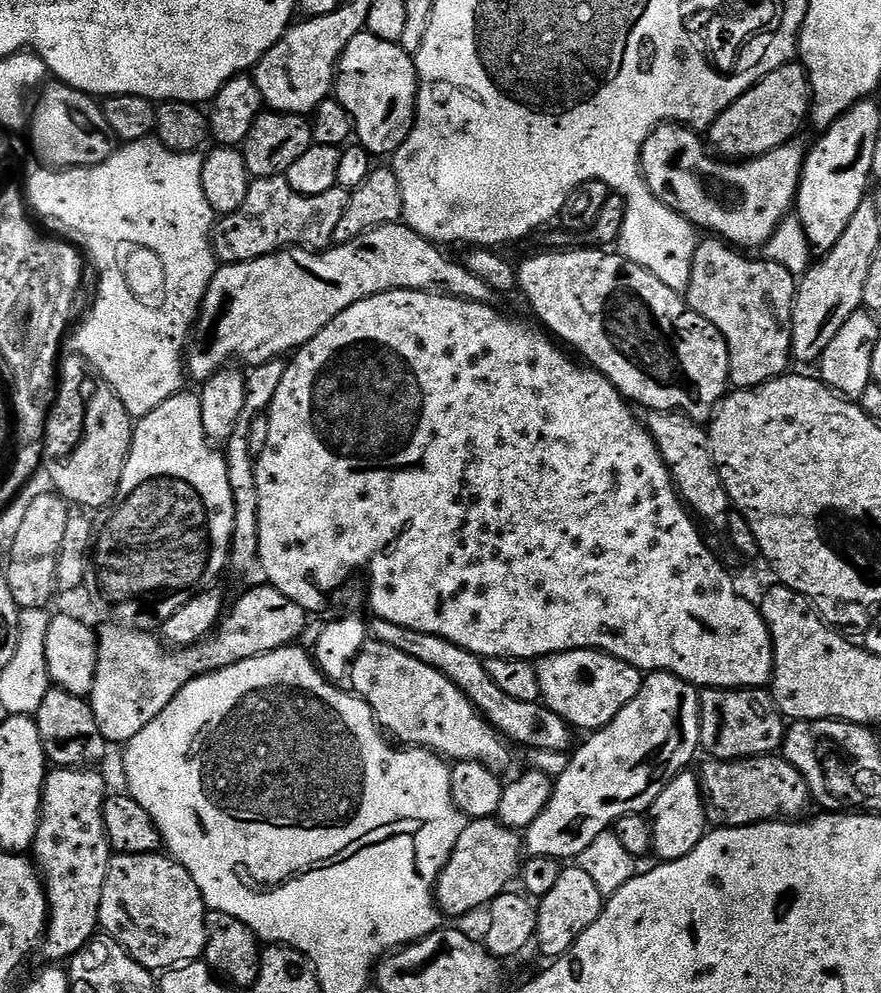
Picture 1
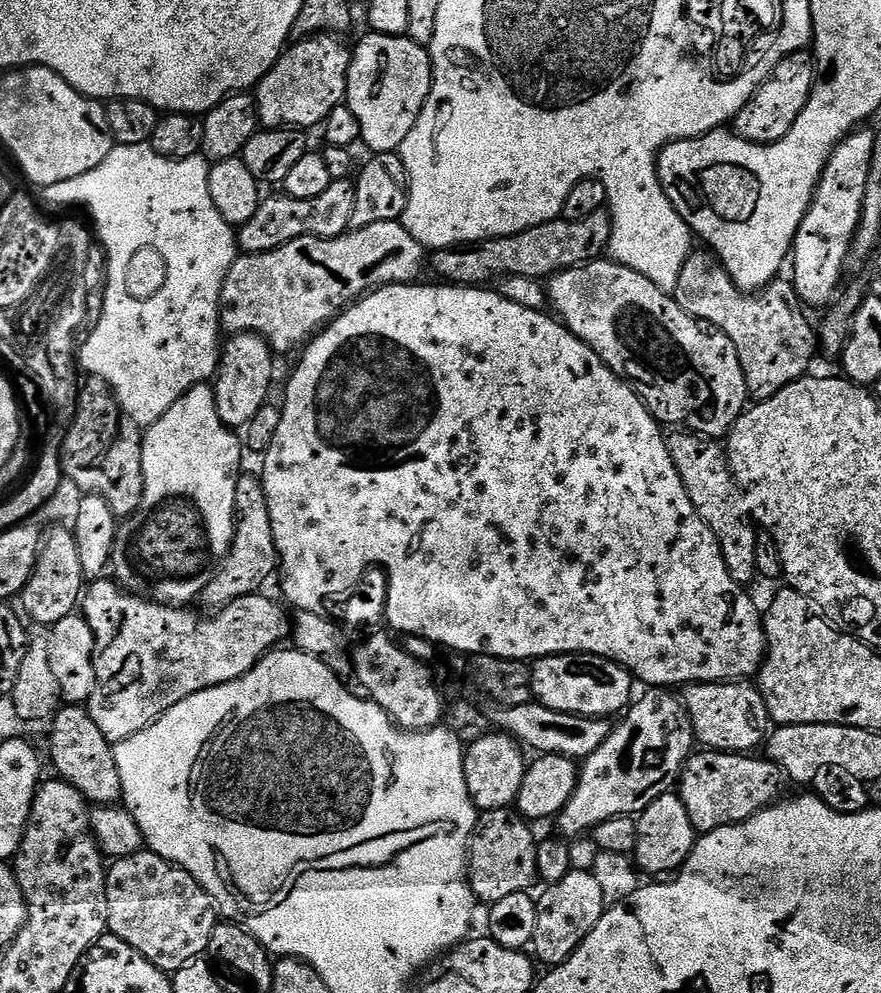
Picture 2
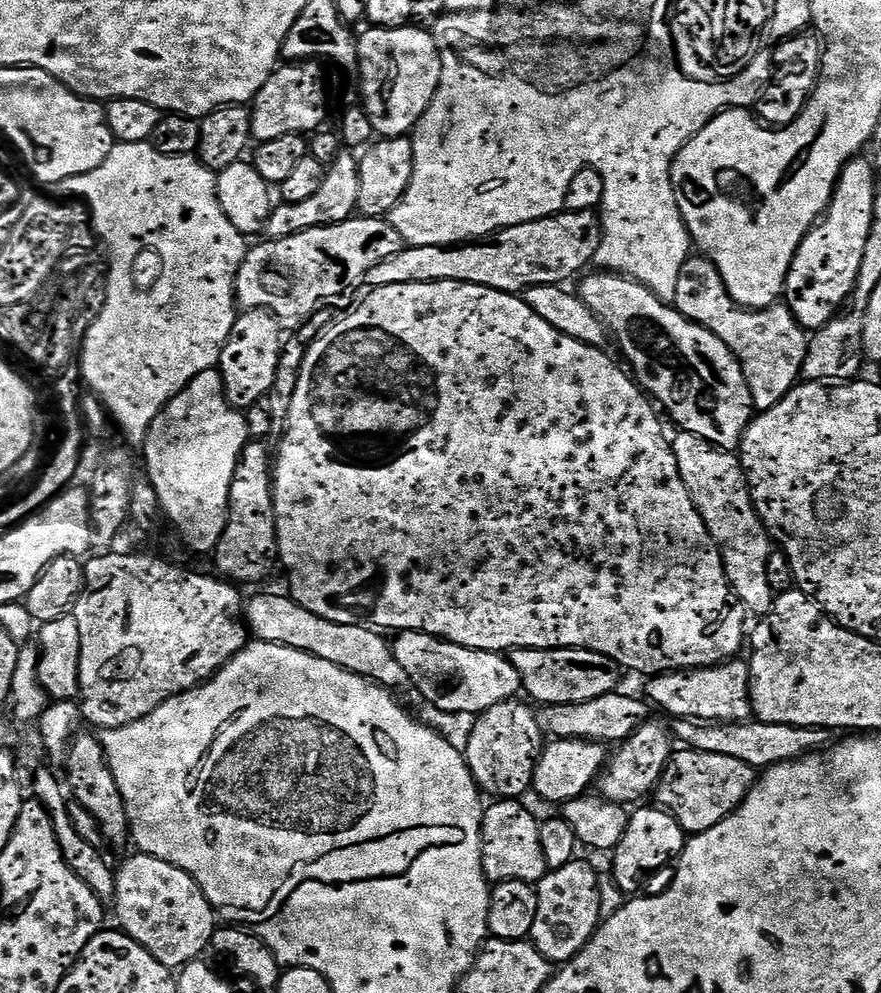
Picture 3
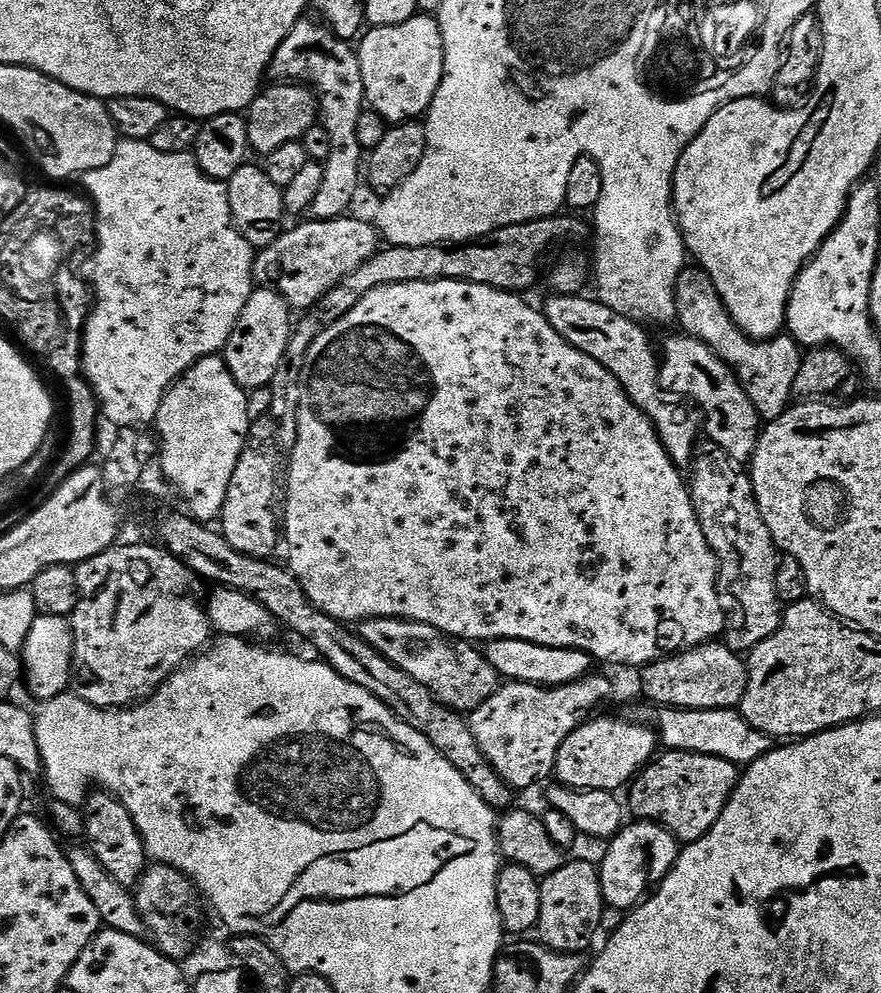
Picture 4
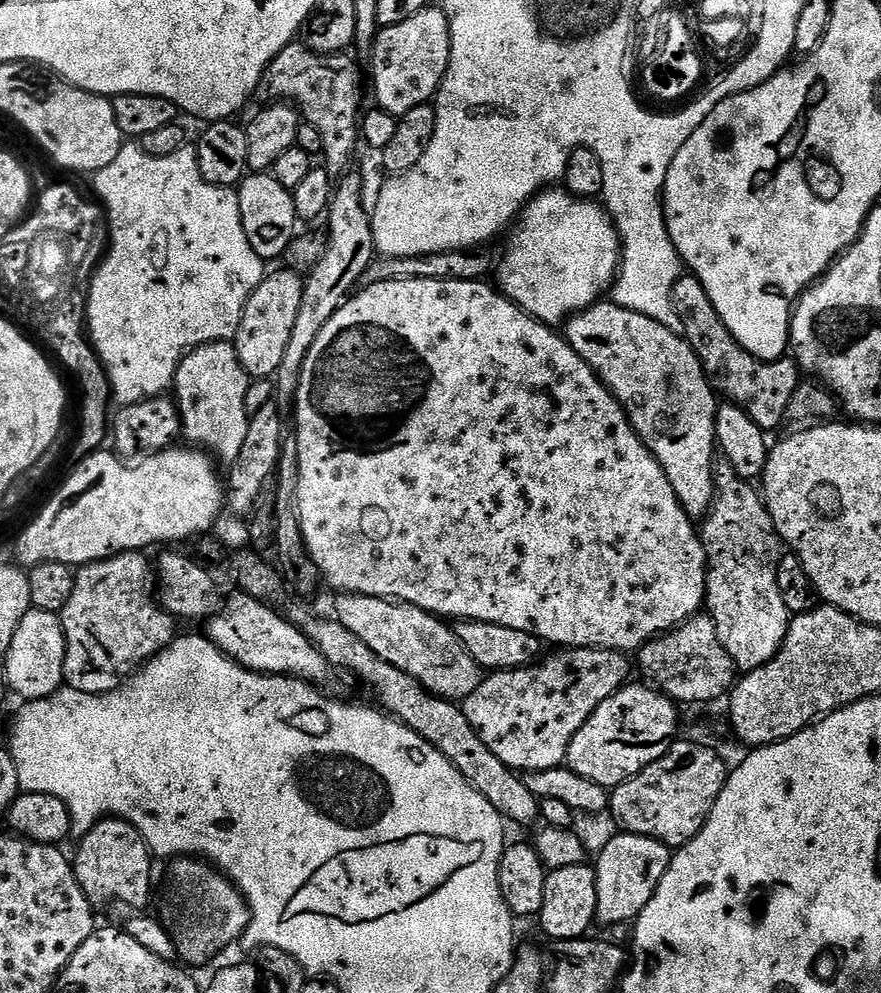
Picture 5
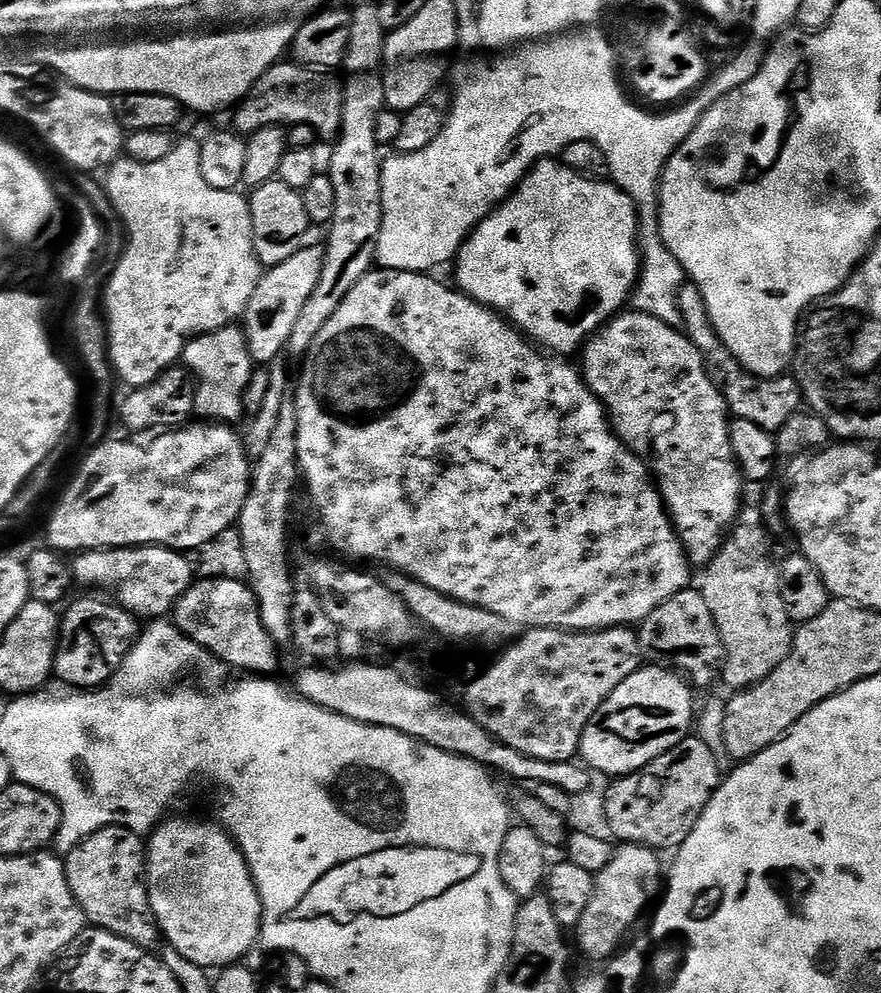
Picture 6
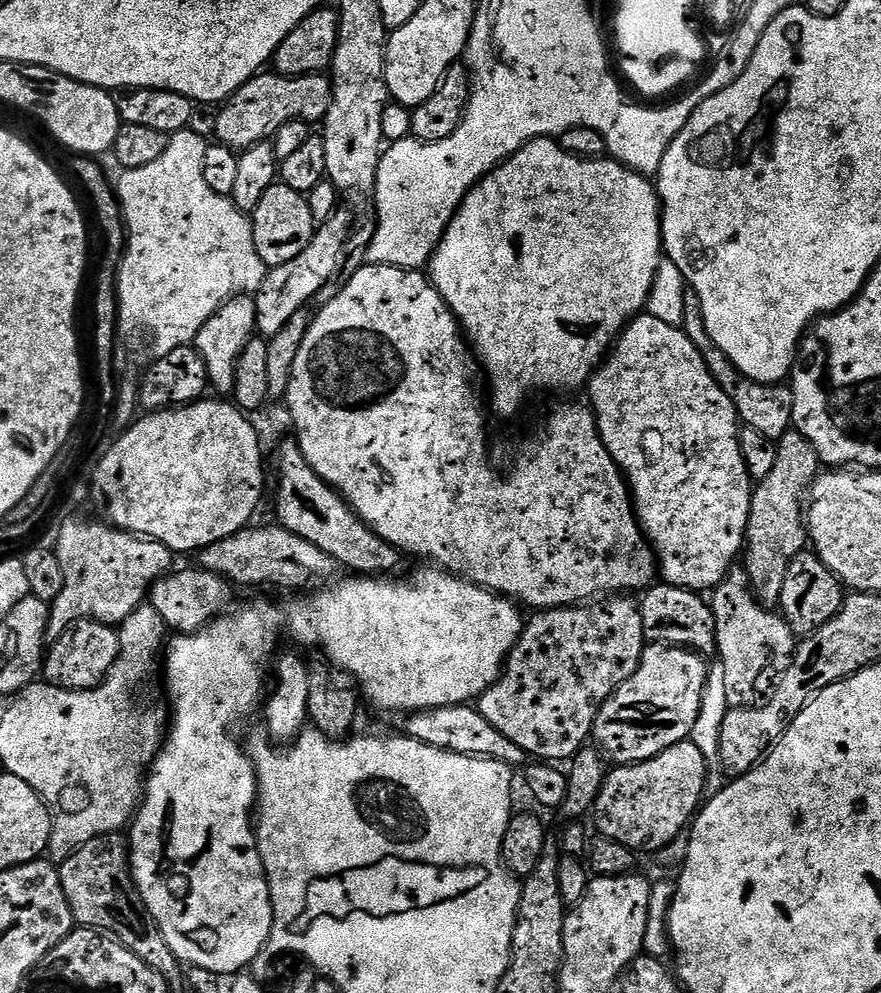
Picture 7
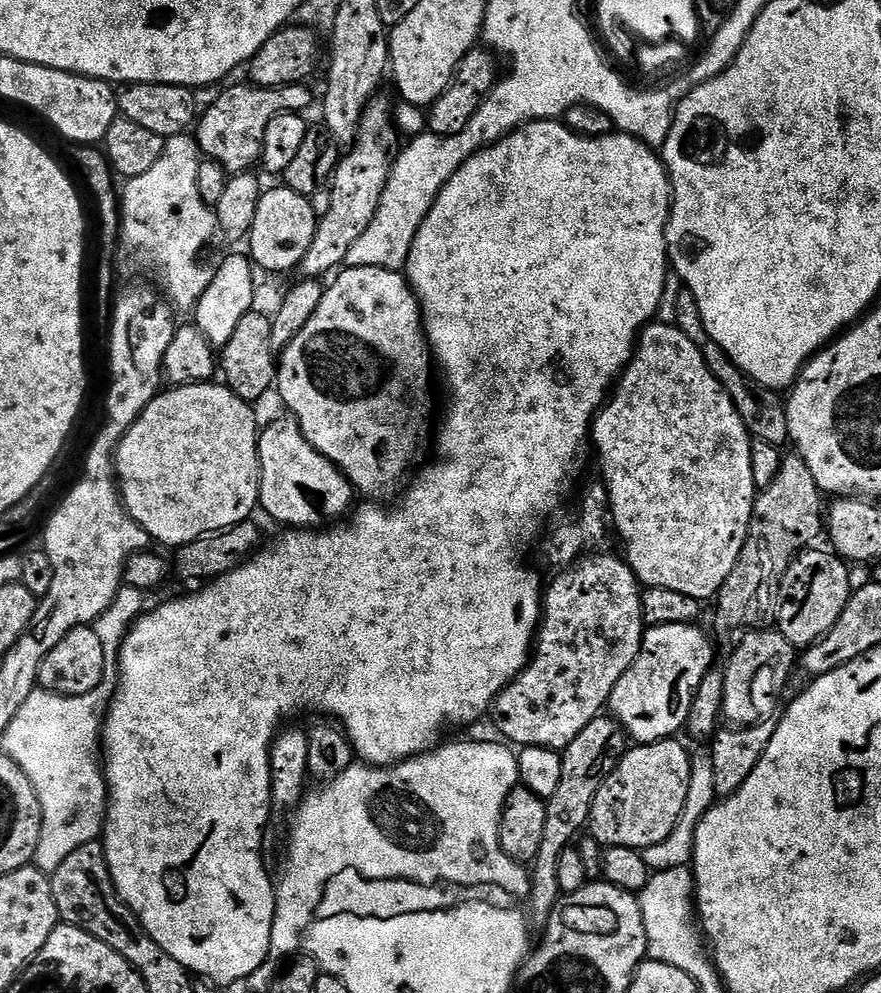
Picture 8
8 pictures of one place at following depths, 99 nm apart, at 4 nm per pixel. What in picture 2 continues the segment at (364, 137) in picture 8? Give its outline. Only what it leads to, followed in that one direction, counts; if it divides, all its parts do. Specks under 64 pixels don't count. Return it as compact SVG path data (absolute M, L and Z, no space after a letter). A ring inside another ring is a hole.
M238 332L232 340L223 345L220 363L216 366L214 377L214 391L216 394L217 416L227 428L243 429L244 425L262 410L262 406L269 403L268 391L272 388L272 347L253 332Z

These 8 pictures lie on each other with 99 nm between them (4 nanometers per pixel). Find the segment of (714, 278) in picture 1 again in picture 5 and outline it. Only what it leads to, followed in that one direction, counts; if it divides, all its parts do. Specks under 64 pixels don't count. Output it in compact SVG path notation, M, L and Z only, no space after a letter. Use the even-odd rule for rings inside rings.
M682 274L678 282L674 282L672 301L676 307L678 318L682 318L684 339L694 350L694 354L702 362L708 381L713 389L727 403L736 404L765 433L772 434L779 424L785 423L784 415L790 406L790 398L794 398L794 390L802 383L802 369L795 359L759 360L754 354L747 352L739 342L726 330L726 322L718 318L718 310L714 310L714 302L710 302L710 294L706 294L706 286L698 282L691 274Z

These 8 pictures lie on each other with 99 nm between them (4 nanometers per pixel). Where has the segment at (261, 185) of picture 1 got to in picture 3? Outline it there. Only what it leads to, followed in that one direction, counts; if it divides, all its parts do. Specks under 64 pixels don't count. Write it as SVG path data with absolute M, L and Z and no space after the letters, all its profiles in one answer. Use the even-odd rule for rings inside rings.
M341 151L340 157L333 164L327 165L324 181L321 188L318 189L318 194L314 194L314 198L306 198L306 202L281 203L279 206L273 207L272 217L266 222L263 235L270 240L290 238L294 234L305 232L311 228L321 228L353 219L358 212L359 169L359 159L351 151Z

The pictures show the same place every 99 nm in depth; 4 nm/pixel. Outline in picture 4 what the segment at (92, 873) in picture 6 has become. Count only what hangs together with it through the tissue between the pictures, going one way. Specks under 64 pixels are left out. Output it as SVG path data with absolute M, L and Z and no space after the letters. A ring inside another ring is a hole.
M96 790L84 801L82 811L86 817L84 836L88 851L94 854L94 858L98 858L98 862L102 862L110 878L120 884L135 885L144 869L149 867L150 857L144 848L144 836L138 830L130 810L126 810L121 800L111 792Z

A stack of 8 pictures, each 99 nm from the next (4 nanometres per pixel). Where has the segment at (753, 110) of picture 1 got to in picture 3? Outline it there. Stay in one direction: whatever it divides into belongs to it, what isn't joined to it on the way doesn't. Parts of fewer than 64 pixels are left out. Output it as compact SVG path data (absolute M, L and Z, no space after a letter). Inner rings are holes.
M812 30L798 32L788 39L779 41L776 49L770 53L770 59L774 65L772 81L764 90L764 95L756 101L754 112L763 123L774 127L784 128L790 122L794 122L802 114L802 110L808 105L808 99L812 97L812 91L822 79L825 45Z

